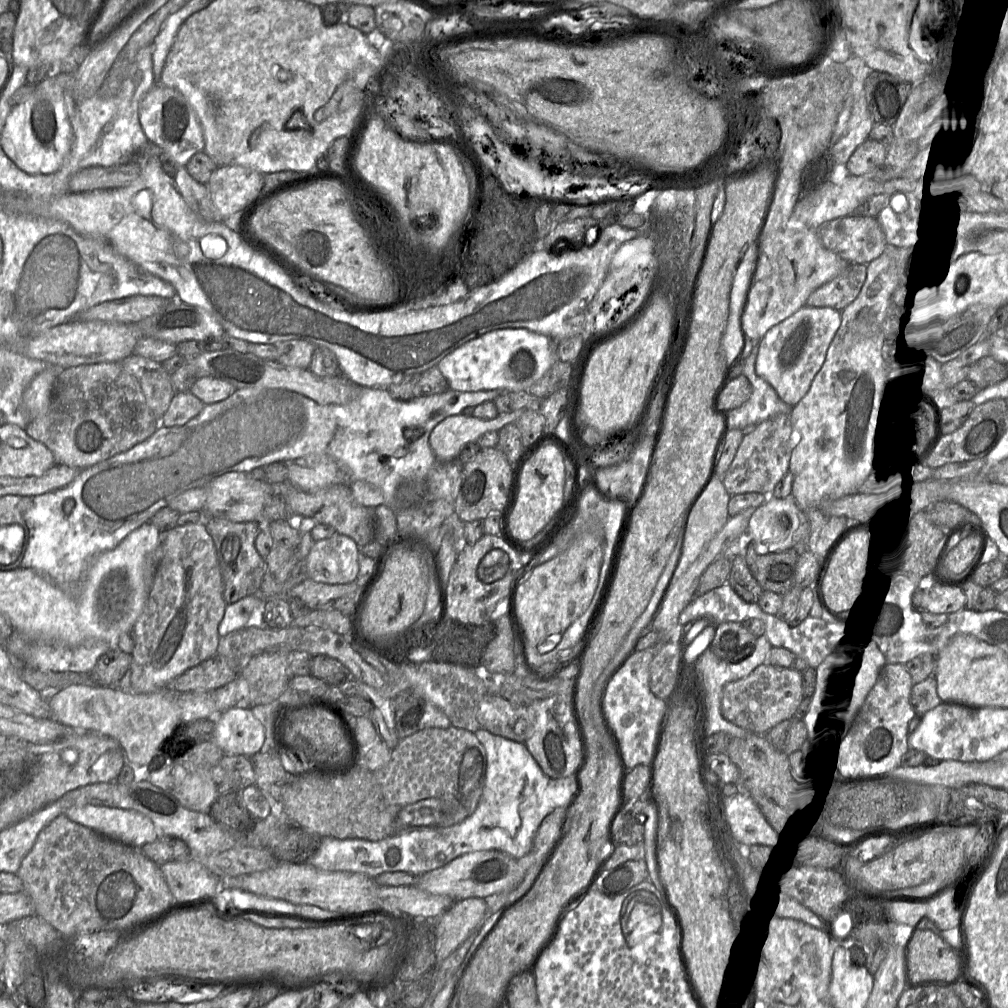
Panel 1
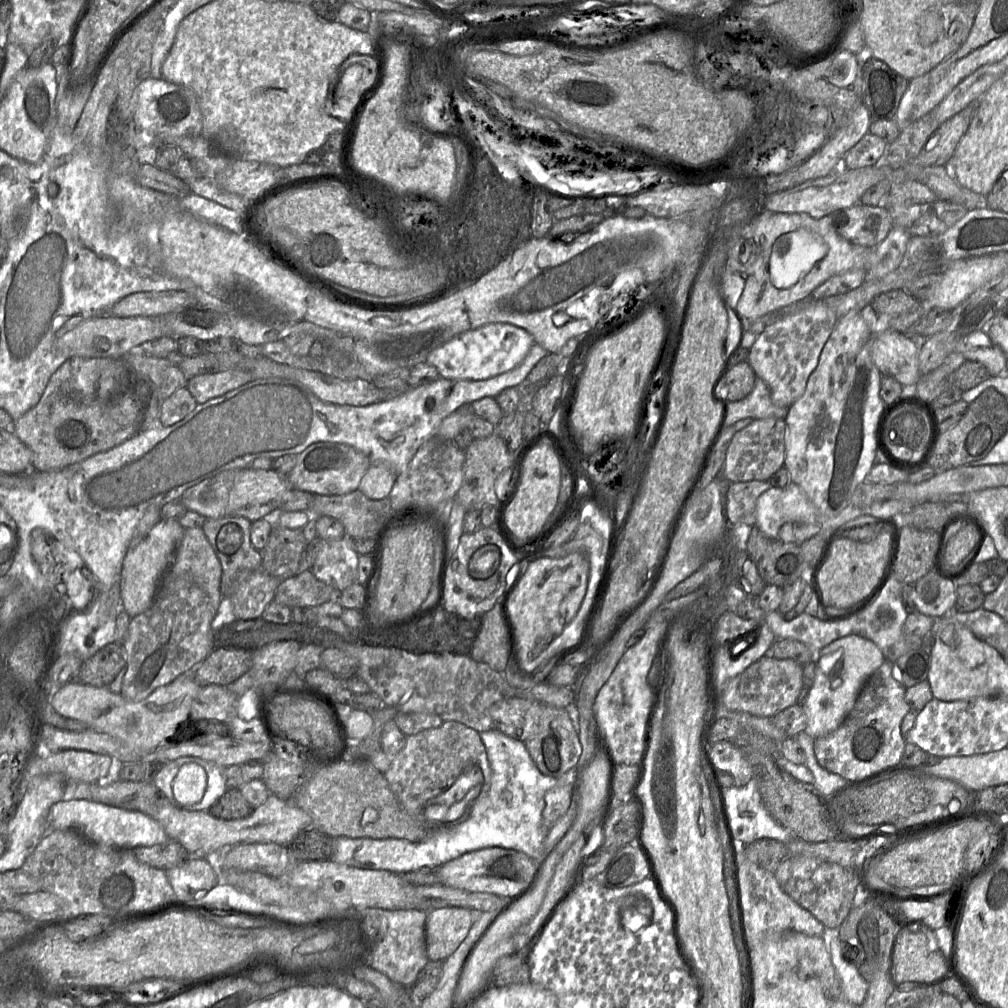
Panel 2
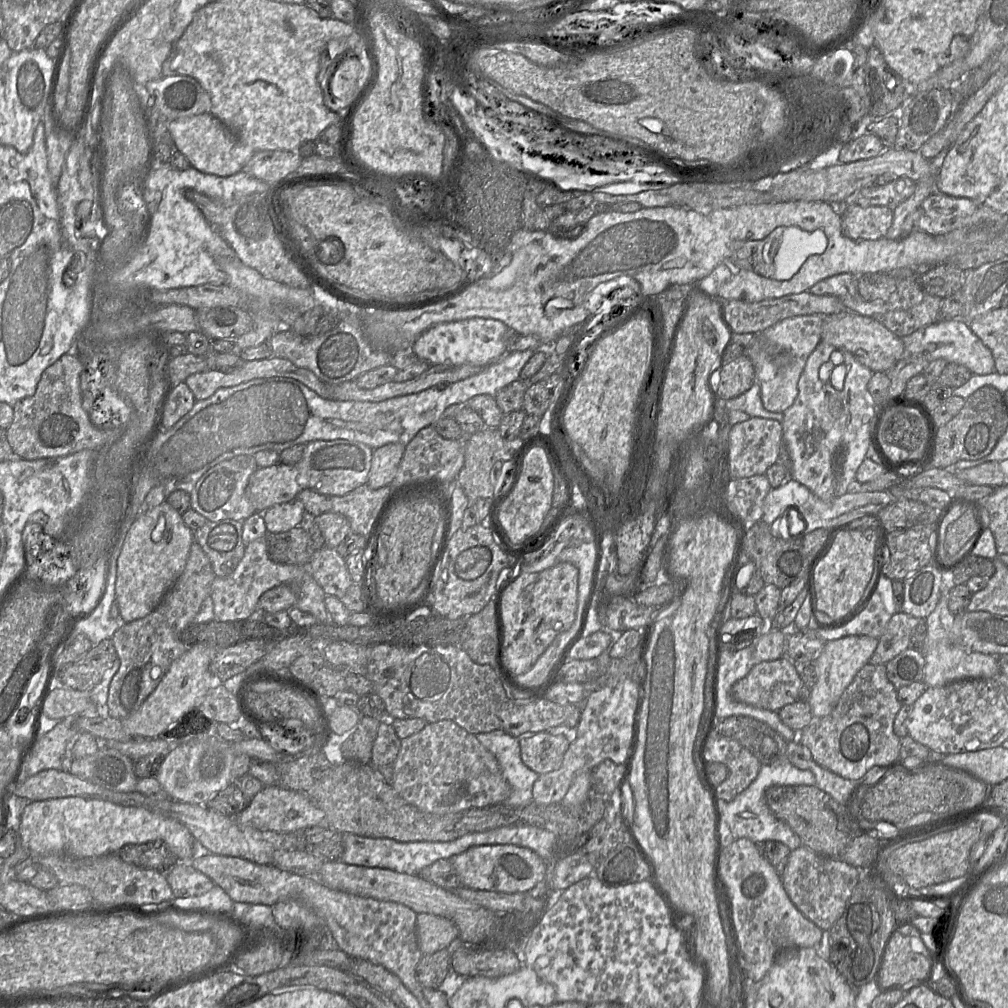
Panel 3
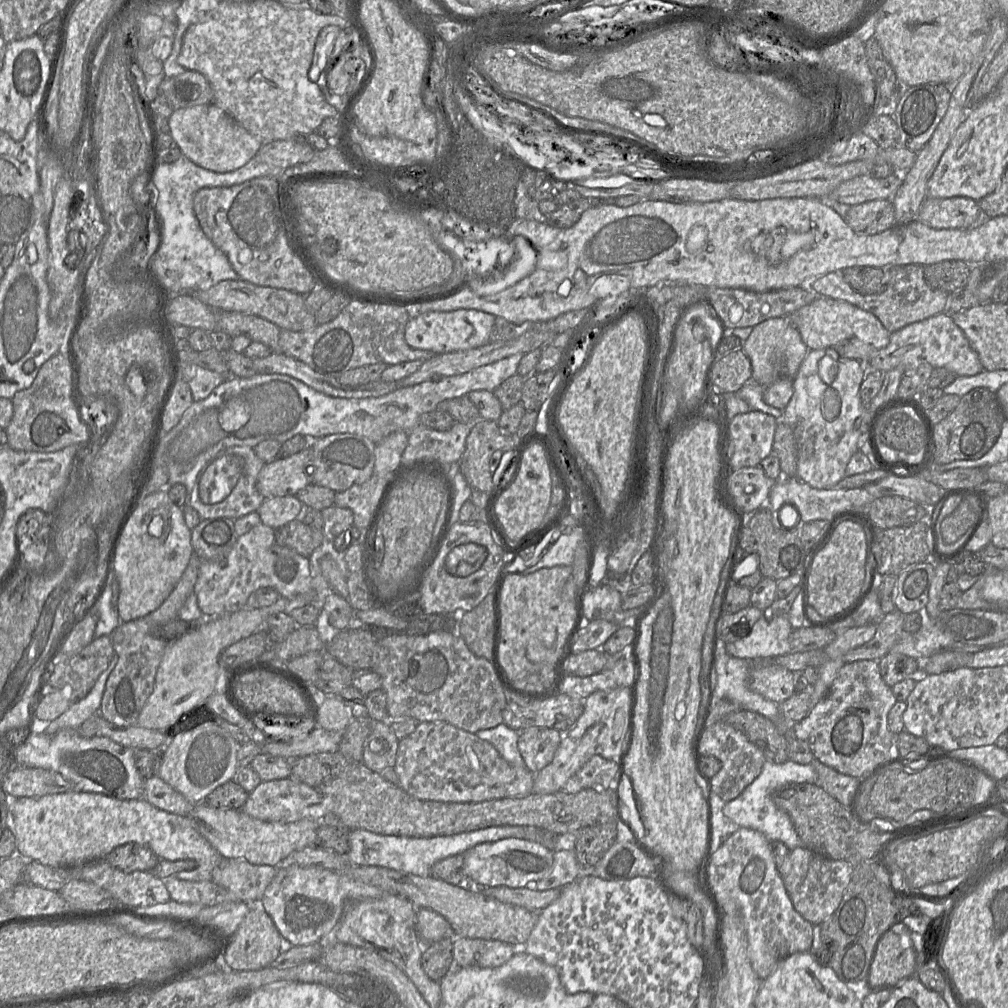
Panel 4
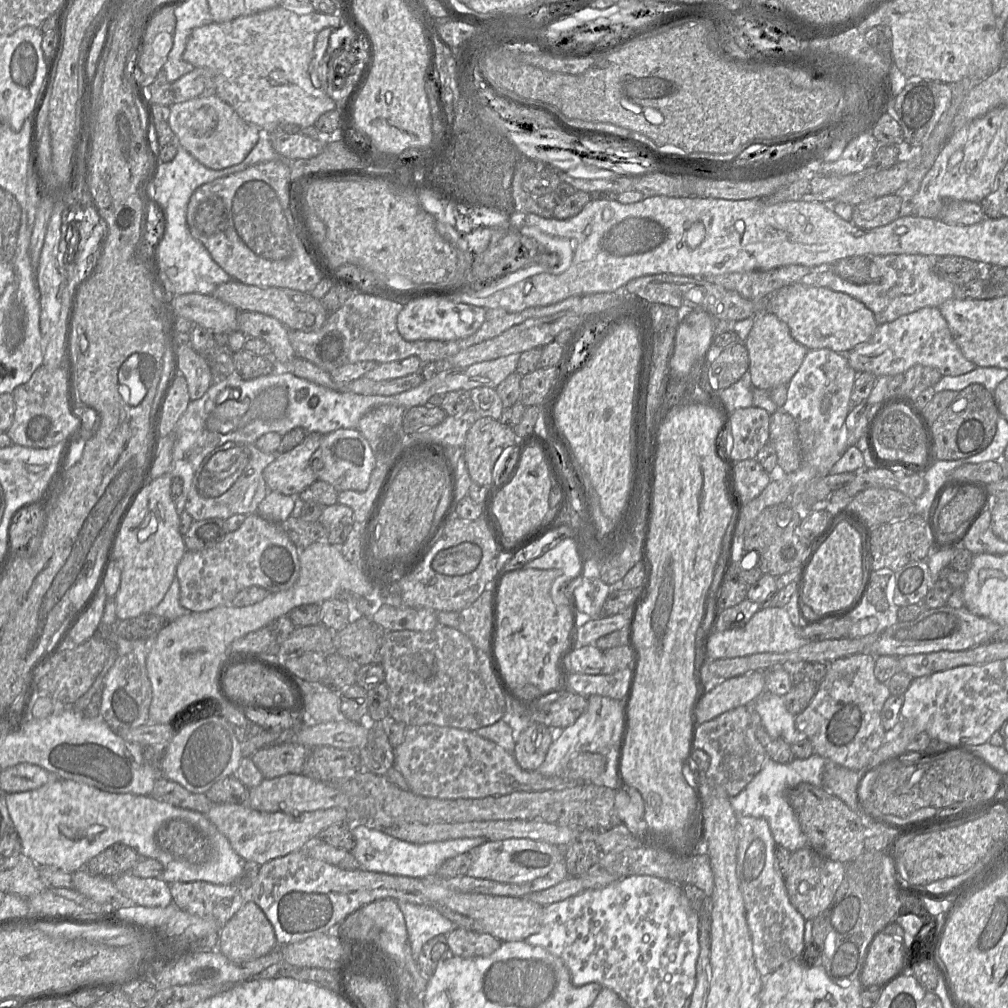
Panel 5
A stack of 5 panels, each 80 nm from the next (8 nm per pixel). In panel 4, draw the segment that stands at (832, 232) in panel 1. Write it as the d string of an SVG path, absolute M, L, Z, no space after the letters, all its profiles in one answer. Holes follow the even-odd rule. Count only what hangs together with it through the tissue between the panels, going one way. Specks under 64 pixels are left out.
M872 200L850 206L844 219L857 234L874 235L881 233L895 225L892 200Z

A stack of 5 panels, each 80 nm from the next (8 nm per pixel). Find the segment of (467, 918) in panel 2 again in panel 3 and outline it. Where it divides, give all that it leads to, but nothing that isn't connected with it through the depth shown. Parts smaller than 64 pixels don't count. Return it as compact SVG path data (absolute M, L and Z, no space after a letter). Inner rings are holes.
M430 913L417 915L417 939L423 953L431 954L460 943L457 926L448 918Z

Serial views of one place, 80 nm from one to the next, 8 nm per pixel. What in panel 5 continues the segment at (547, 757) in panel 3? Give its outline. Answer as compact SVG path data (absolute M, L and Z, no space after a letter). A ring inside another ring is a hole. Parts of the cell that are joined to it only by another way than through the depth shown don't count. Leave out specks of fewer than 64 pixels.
M531 724L521 732L512 753L519 766L529 771L537 770L544 762L556 732L544 724Z

